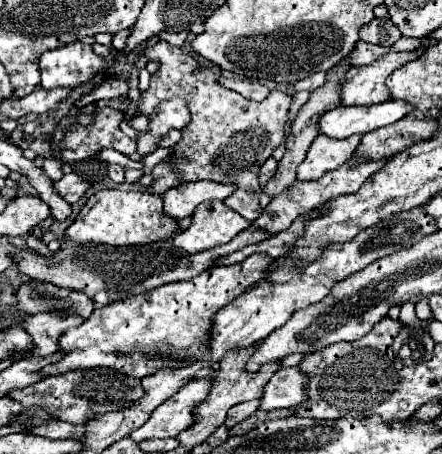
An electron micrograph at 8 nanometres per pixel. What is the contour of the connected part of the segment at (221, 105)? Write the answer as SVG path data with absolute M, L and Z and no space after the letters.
M158 41L156 45L146 47L144 55L148 59L156 59L160 63L160 69L158 75L152 77L150 89L138 101L140 113L154 113L158 101L166 97L184 97L192 113L190 127L182 131L180 143L170 149L172 155L152 169L154 183L148 191L162 195L182 181L202 179L236 183L236 193L224 203L230 209L238 211L244 219L256 221L262 215L262 207L258 205L258 195L262 193L258 185L258 171L264 161L272 157L272 151L284 141L292 95L274 89L260 103L244 99L242 95L222 87L218 83L218 73L212 67L198 63L192 55L184 53L180 47L168 45L166 41Z

